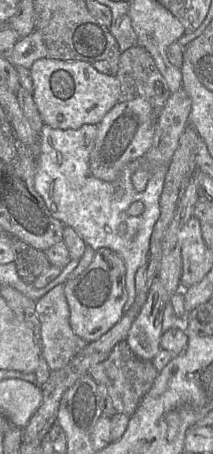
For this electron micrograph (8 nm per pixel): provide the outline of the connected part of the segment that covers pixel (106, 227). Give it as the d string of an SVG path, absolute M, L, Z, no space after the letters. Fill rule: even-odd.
M44 124L39 133L39 156L34 176L34 188L42 198L51 216L63 223L64 226L73 228L83 241L91 246L94 251L100 248L108 248L118 254L124 261L126 267L126 289L128 298L124 306L124 314L132 307L136 297L135 276L140 267L147 265L150 238L154 226L160 215L160 196L164 186L165 175L168 166L154 168L145 190L138 192L135 190L131 178L133 173L141 167L142 159L129 162L121 171L114 182L105 182L97 179L90 171L90 154L95 144L98 132L98 125L86 124L78 129L52 128ZM134 202L142 202L143 212L137 216L128 215L128 209ZM122 224L126 225L124 235L119 234Z

